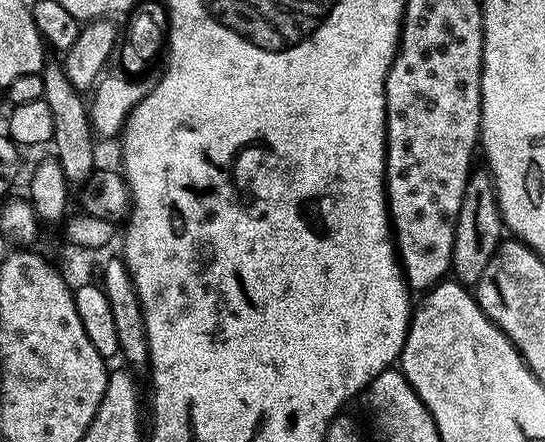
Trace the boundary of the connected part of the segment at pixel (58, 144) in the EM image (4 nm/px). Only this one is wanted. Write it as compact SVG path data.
M46 63L45 71L40 73L43 78L44 99L47 106L51 106L51 114L55 118L55 134L51 141L55 157L61 164L63 174L70 185L84 185L92 177L95 171L93 165L93 140L95 133L92 124L89 123L89 110L87 100L77 88L71 86L69 79L65 77L64 67L60 63Z

